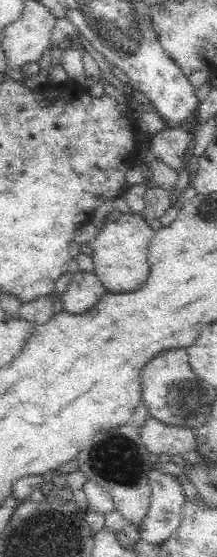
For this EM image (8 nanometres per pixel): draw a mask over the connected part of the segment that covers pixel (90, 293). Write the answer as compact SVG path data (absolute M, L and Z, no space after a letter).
M75 272L60 299L65 310L81 315L93 309L107 291L95 272Z

